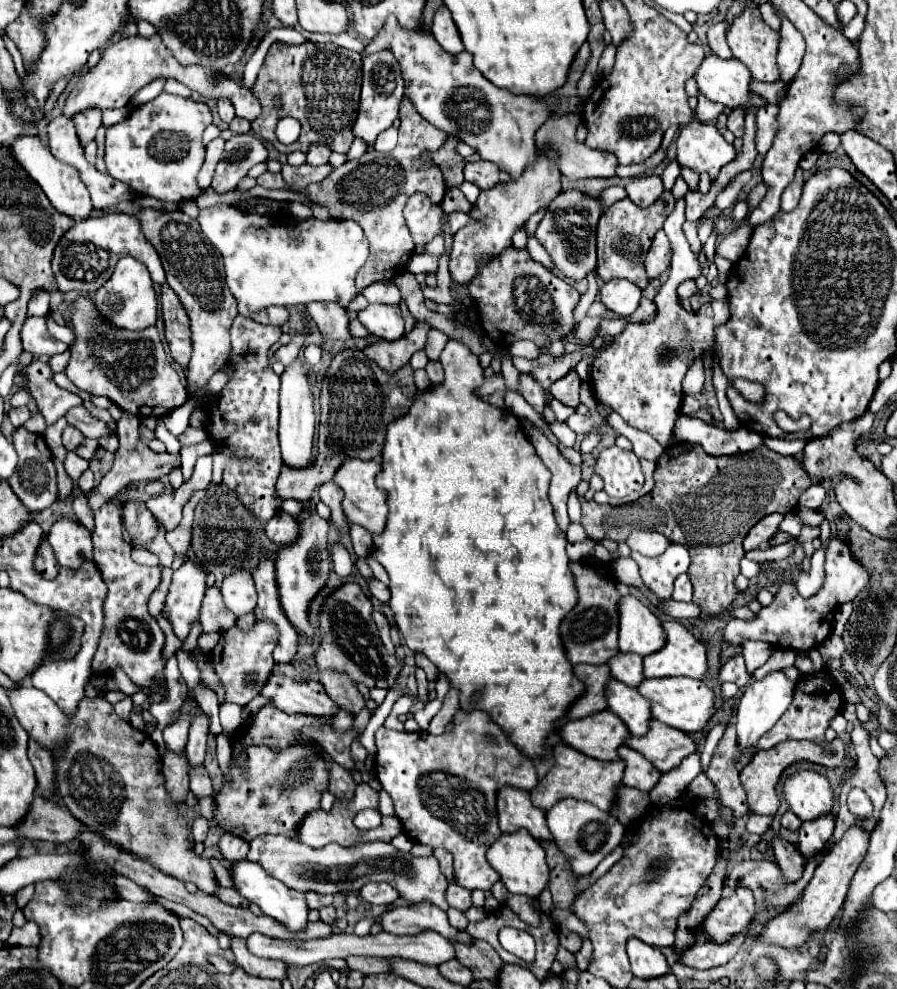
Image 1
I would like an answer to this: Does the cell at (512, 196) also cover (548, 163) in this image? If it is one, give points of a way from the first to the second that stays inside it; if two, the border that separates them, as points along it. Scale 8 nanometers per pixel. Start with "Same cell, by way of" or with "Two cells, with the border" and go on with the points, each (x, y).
Same cell, by way of (532, 186)

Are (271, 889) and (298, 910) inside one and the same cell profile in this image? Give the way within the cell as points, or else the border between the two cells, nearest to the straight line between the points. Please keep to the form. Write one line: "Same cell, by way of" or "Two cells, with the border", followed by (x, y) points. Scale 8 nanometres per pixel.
Same cell, by way of (282, 902)

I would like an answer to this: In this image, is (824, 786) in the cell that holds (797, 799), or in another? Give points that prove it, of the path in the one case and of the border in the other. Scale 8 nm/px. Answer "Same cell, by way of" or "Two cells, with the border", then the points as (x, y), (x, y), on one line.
Same cell, by way of (810, 794)

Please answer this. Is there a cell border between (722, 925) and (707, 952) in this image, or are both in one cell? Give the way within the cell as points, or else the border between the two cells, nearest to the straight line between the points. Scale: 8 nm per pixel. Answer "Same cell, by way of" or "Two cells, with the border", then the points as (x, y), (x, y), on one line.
Two cells, with the border (697, 940), (706, 939), (709, 942), (725, 943), (734, 935), (747, 932), (750, 929)

